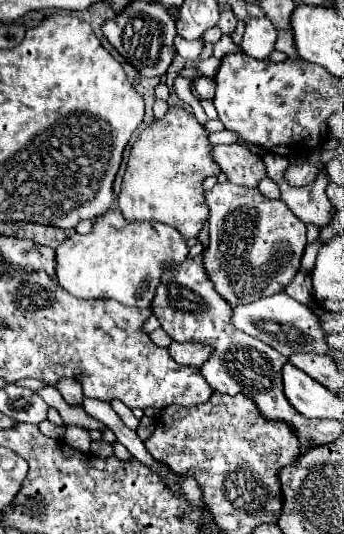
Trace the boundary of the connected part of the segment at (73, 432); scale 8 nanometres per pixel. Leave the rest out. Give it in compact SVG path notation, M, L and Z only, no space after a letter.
M65 427L63 442L81 453L89 453L91 438L90 432L81 427Z

